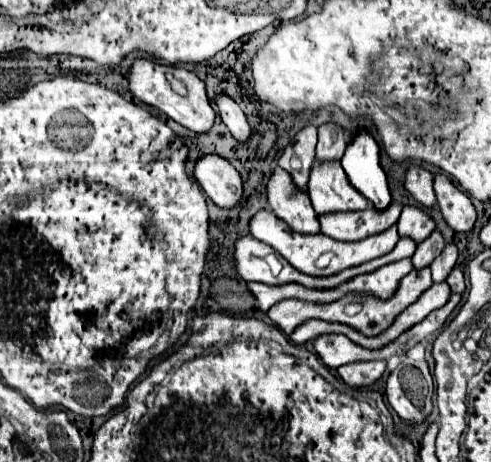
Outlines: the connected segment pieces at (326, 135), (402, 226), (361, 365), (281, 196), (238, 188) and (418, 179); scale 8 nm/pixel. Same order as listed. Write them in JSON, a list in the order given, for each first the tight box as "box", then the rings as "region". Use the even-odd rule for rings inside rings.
[{"box":[316,124,346,162],"region":[[[326,124],[318,128],[318,146],[316,146],[316,162],[334,162],[344,156],[346,140],[344,132],[338,126]]]},{"box":[396,206,434,244],"region":[[[404,206],[396,226],[400,238],[412,238],[416,244],[424,242],[428,234],[432,234],[434,230],[432,218],[422,208],[414,208],[414,206]]]},{"box":[338,362,386,388],"region":[[[354,362],[348,366],[342,366],[338,370],[340,378],[350,388],[366,388],[372,386],[386,370],[386,362]]]},{"box":[268,168,320,234],"region":[[[276,168],[268,182],[268,206],[292,232],[320,234],[318,216],[308,202],[308,194],[298,192],[292,178],[282,168]]]},{"box":[194,154,242,208],"region":[[[216,154],[204,156],[196,162],[194,176],[206,196],[218,208],[236,208],[242,202],[242,178],[238,170],[226,160]]]},{"box":[406,166,436,208],"region":[[[412,166],[406,172],[406,190],[424,206],[424,208],[434,208],[436,206],[436,196],[434,196],[434,178],[430,172]]]}]

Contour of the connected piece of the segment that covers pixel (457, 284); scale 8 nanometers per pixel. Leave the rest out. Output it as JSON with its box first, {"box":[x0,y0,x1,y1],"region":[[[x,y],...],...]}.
{"box":[446,268,464,294],"region":[[[454,268],[446,282],[448,282],[448,286],[450,286],[450,290],[452,290],[452,292],[458,292],[458,294],[462,294],[462,292],[464,292],[464,274],[462,274],[462,270],[460,270],[460,268]]]}

